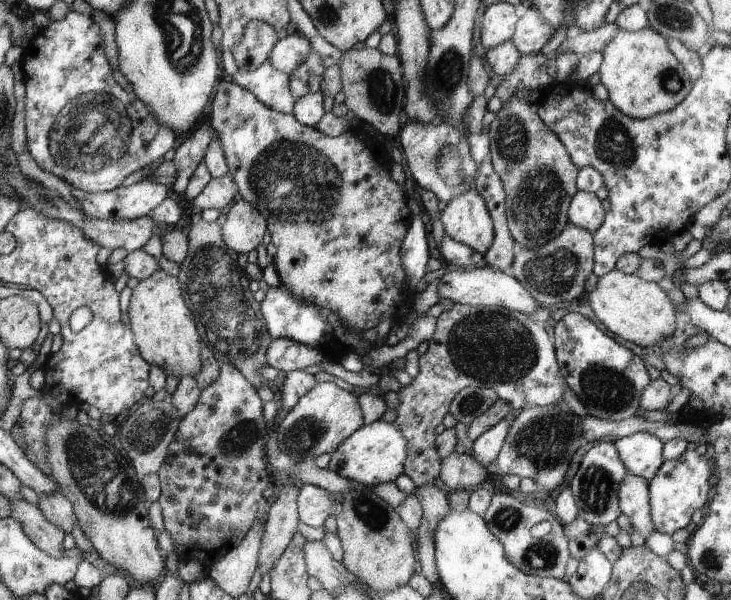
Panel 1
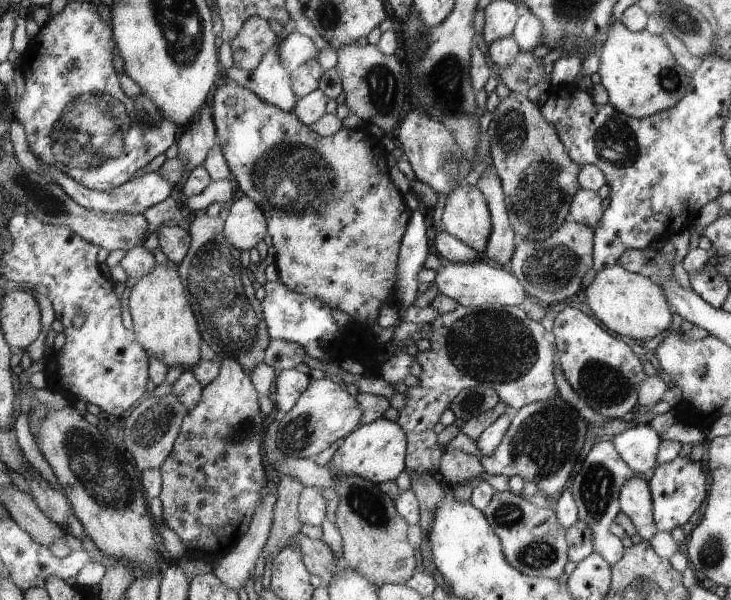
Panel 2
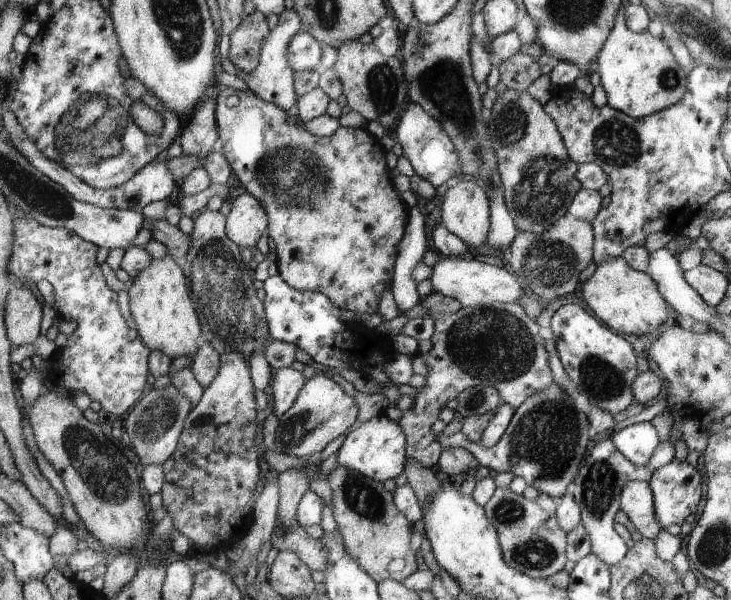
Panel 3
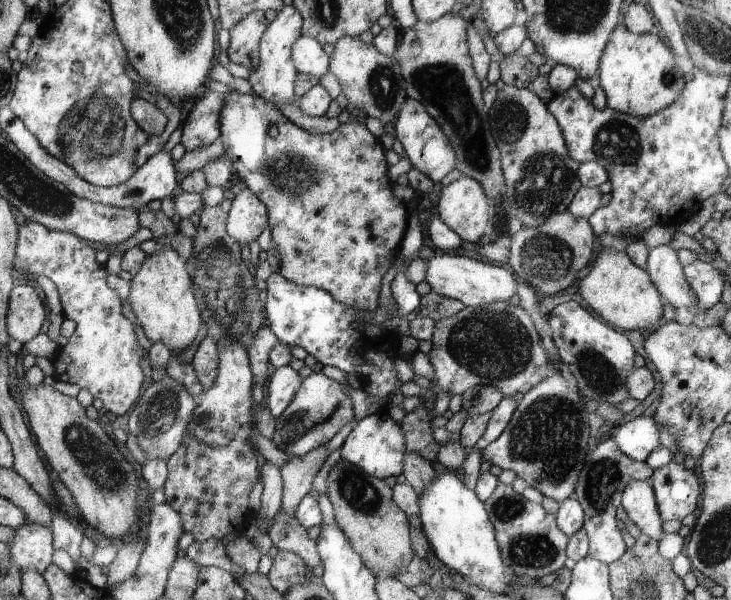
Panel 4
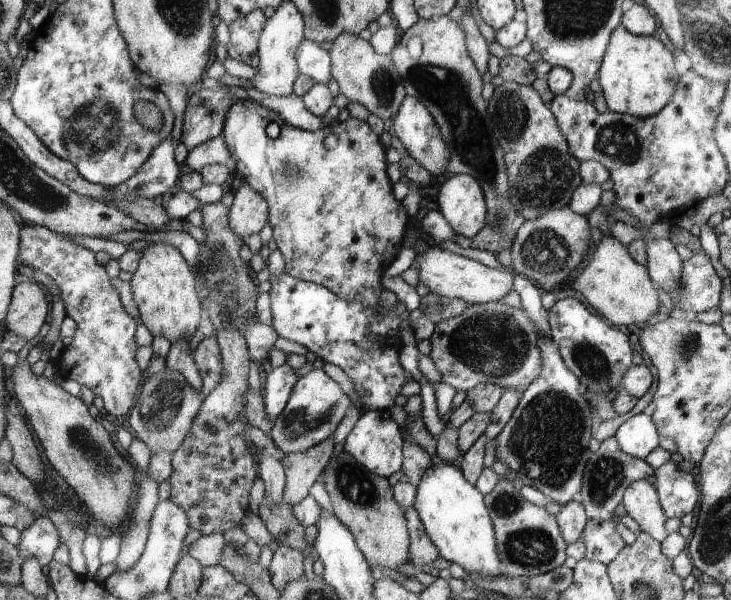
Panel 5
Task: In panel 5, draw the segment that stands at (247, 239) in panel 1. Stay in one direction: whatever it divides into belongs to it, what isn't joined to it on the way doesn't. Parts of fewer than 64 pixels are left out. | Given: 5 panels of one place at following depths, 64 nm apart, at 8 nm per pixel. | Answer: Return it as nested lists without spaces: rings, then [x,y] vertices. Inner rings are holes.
[[[248,184],[238,188],[229,210],[230,228],[242,240],[244,236],[259,234],[266,222],[270,222],[267,200]]]

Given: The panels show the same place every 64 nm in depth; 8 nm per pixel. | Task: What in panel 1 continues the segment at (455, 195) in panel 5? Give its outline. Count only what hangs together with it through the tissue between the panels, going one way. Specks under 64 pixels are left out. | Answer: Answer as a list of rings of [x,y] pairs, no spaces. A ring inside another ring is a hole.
[[[474,187],[439,212],[445,234],[485,255],[493,245],[495,225],[486,200]]]

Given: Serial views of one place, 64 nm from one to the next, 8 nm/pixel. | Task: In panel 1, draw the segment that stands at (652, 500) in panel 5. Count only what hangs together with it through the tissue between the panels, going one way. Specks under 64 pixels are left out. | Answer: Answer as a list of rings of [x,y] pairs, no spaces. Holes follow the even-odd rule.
[[[628,473],[618,486],[619,509],[631,520],[633,528],[645,538],[655,530],[649,505],[649,482]]]

